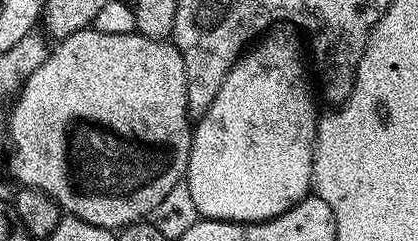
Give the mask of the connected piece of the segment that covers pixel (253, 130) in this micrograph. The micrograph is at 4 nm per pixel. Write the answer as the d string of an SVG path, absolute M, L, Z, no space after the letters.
M295 25L272 26L269 33L264 34L250 50L240 55L238 61L233 65L233 69L225 77L221 90L217 92L217 97L213 97L213 105L204 113L202 119L194 124L185 182L189 187L189 192L193 195L193 202L198 214L202 218L225 219L229 223L263 223L266 219L275 219L279 215L284 215L290 207L295 207L301 200L308 198L313 187L311 174L315 160L317 114L315 115L315 95L311 92L310 81L307 80L307 63L303 60L305 39L304 36L303 39L299 36L299 31L300 28Z

